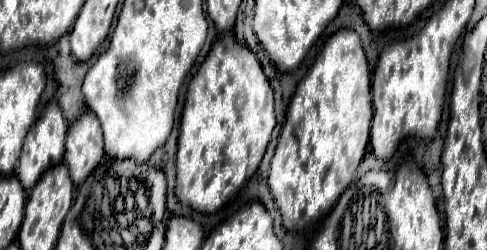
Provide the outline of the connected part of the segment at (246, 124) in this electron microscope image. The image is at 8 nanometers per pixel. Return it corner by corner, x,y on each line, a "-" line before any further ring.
236,41
220,43
224,45
212,46
190,83
178,137
176,197
180,203
186,203
200,213
218,211
230,199
230,195
234,195
240,187
246,185
246,181
258,169
268,147
272,129
276,125
274,91
268,77
264,75
264,67
258,61
258,57
248,47

